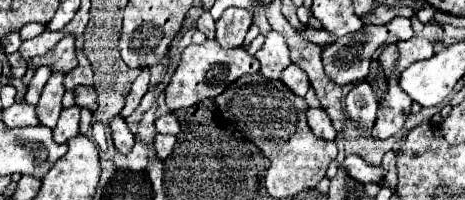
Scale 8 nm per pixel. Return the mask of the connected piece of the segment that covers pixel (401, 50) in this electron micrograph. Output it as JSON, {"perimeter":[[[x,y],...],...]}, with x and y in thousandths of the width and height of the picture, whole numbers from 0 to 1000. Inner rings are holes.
{"perimeter":[[[886,180],[882,200],[873,210],[852,210],[852,240],[856,240],[856,300],[852,300],[852,390],[860,390],[860,370],[886,320],[886,310],[899,310],[899,300],[916,300],[933,270],[929,250],[929,210],[916,200],[916,190],[903,190],[903,180]]]}

